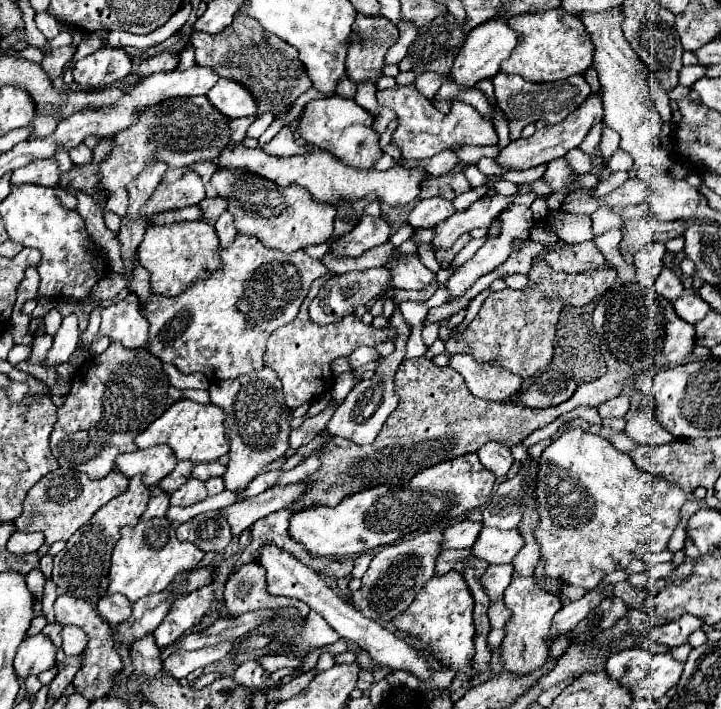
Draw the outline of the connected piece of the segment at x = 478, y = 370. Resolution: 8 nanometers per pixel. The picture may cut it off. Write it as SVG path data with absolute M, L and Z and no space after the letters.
M452 354L450 366L464 378L468 390L486 402L506 402L520 390L520 378L500 366L478 366L470 354Z

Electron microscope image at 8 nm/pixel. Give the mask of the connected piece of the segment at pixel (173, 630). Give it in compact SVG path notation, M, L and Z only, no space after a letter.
M204 586L188 596L176 598L170 614L162 620L162 624L154 630L156 644L160 648L174 644L180 636L184 636L192 626L196 626L204 614L216 604L214 586Z

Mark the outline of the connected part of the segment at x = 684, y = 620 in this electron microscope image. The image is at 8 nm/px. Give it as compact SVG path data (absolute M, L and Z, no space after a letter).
M684 614L678 620L672 620L664 626L652 626L652 632L648 632L648 634L654 644L664 644L666 648L674 648L674 646L686 644L688 634L698 630L700 626L702 626L700 618Z

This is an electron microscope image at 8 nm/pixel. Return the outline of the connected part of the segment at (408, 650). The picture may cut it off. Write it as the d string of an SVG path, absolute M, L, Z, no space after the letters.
M268 544L268 546L262 546L258 564L264 566L266 572L268 572L266 574L268 594L296 598L296 600L308 604L312 610L320 612L326 618L330 628L334 628L340 634L340 638L356 642L360 648L364 648L372 656L372 660L384 664L384 666L390 666L392 670L410 670L420 680L430 678L430 664L426 662L426 658L412 644L406 644L406 640L402 636L394 636L394 632L382 628L378 622L358 614L358 610L352 604L348 604L344 600L344 596L334 592L314 570L310 570L308 566L298 562L294 556L290 556L284 550L278 550L276 546Z

